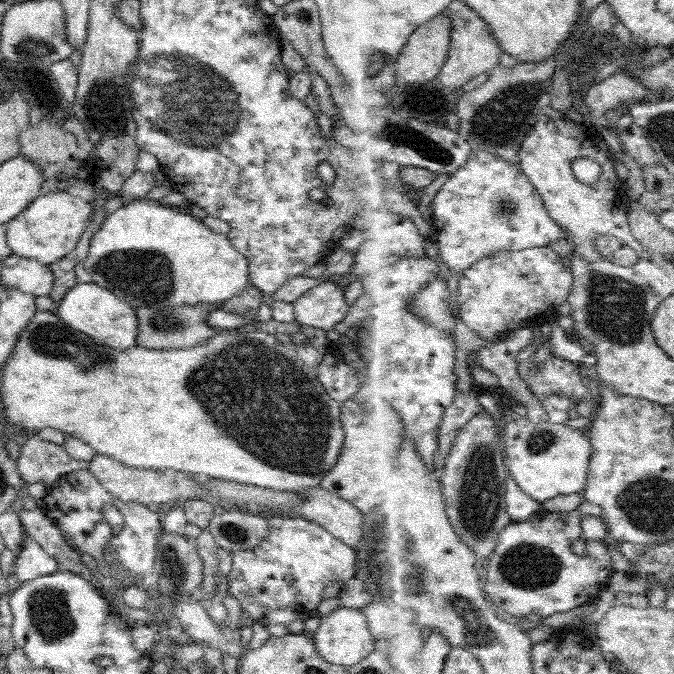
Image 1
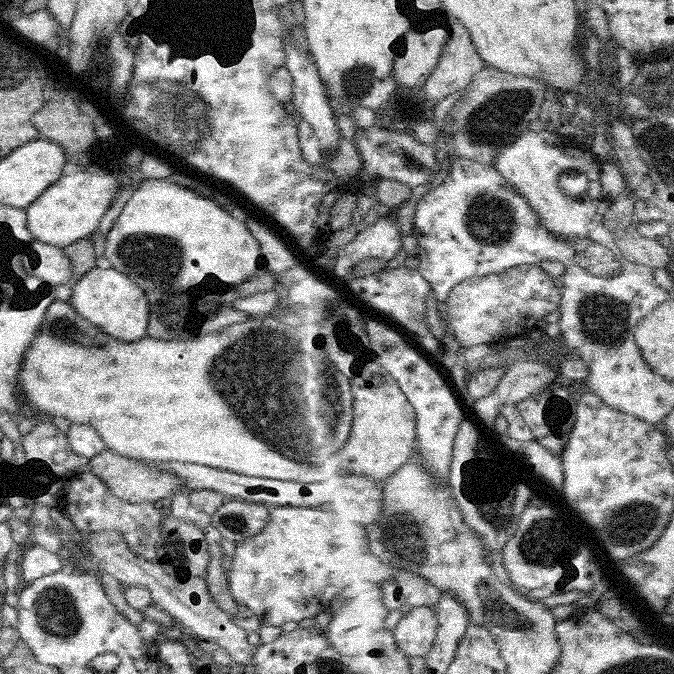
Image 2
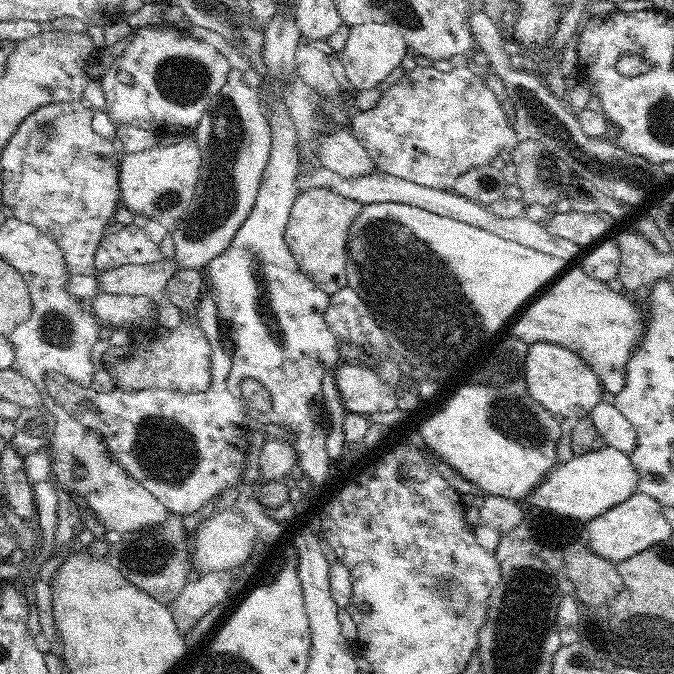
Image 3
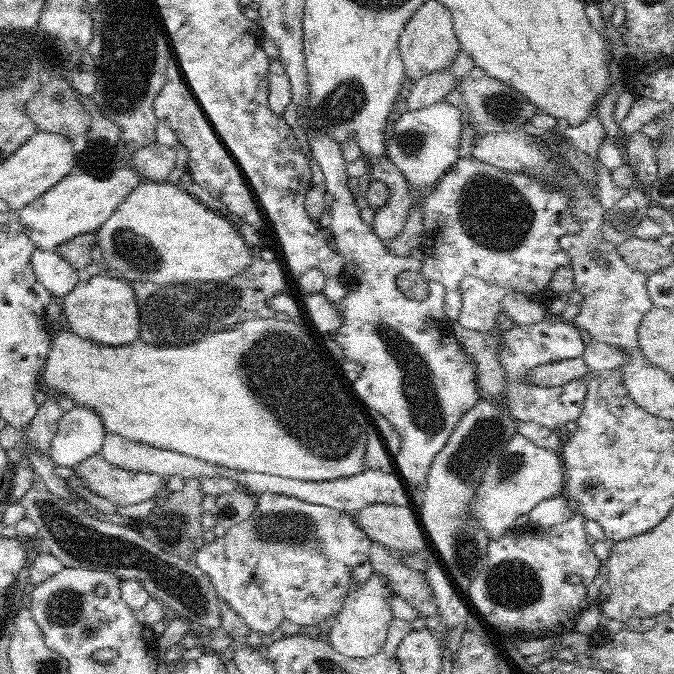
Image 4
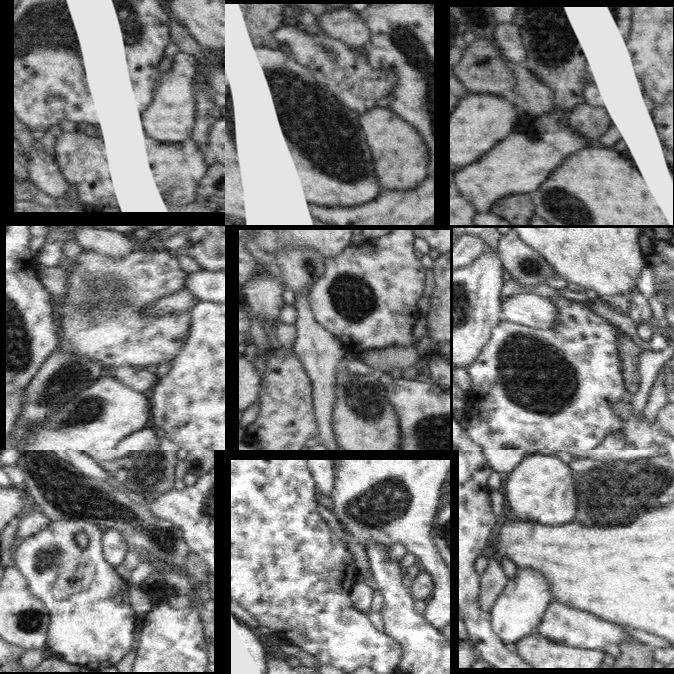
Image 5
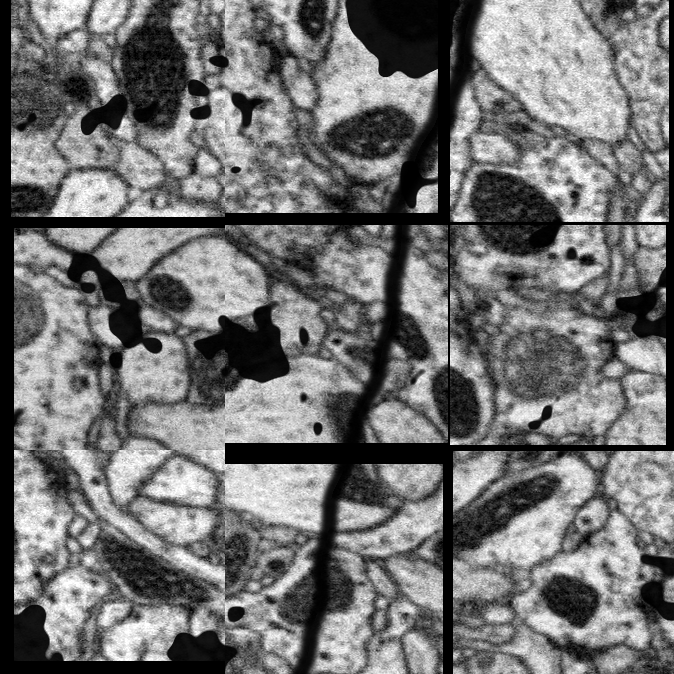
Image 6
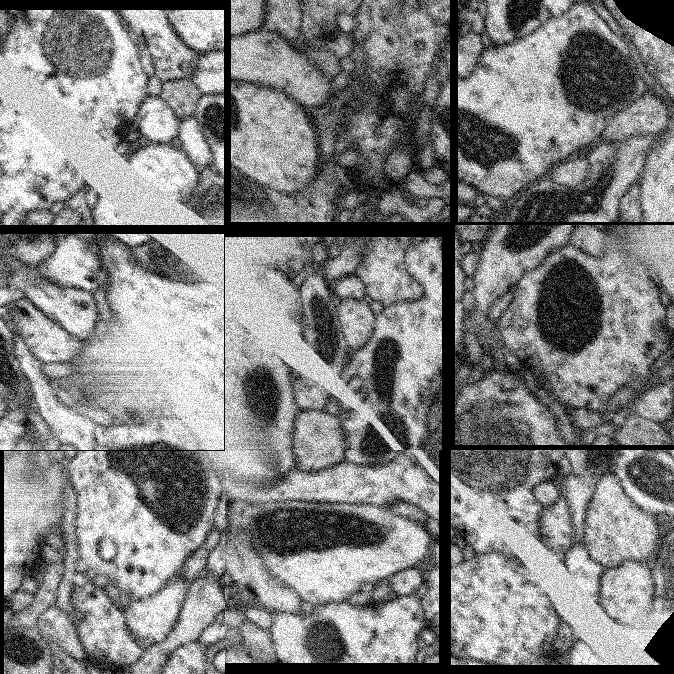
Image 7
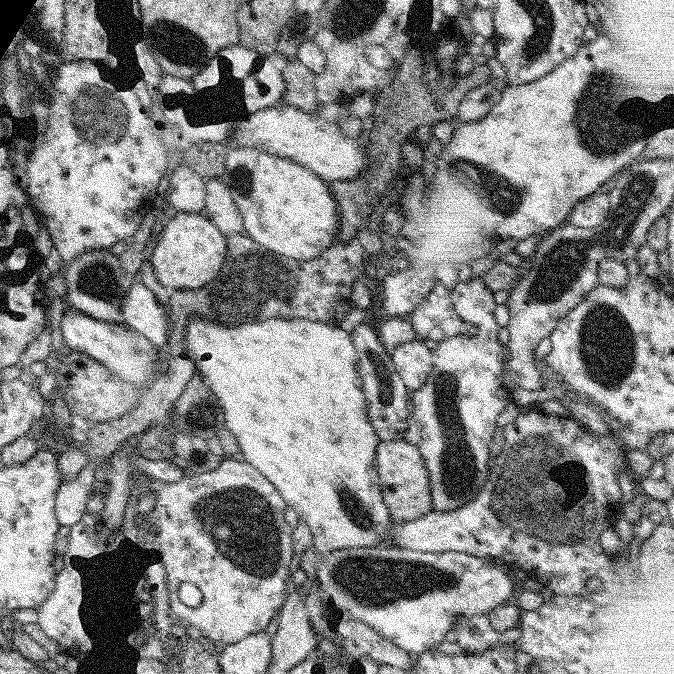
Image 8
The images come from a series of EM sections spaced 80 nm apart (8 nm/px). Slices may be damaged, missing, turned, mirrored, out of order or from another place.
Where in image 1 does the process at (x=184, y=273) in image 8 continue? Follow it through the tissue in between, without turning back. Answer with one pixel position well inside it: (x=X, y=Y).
(x=87, y=307)

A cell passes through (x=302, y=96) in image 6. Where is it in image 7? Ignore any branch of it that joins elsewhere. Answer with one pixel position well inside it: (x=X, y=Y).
(x=463, y=54)

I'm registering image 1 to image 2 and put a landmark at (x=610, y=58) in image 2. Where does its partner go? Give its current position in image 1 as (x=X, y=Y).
(x=618, y=51)

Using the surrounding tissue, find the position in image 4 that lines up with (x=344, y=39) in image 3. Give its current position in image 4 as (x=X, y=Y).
(x=389, y=633)

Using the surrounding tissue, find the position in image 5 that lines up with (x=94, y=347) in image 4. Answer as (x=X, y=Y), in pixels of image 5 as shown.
(x=535, y=523)

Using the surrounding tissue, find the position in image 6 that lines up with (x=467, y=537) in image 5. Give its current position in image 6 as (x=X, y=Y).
(x=79, y=415)

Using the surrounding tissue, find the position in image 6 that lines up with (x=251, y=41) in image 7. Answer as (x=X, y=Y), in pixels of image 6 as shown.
(x=138, y=209)

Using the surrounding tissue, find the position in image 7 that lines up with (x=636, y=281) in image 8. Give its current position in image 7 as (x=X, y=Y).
(x=605, y=239)

